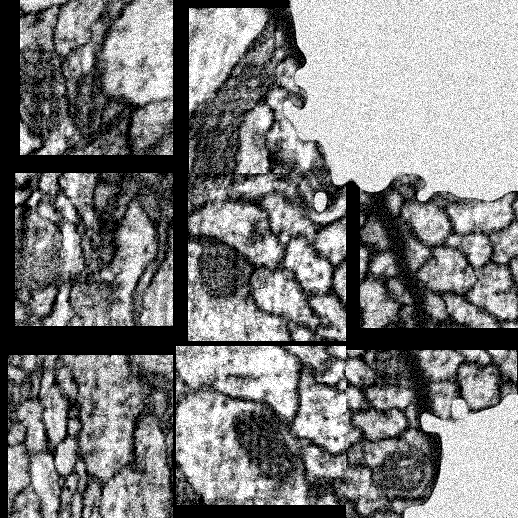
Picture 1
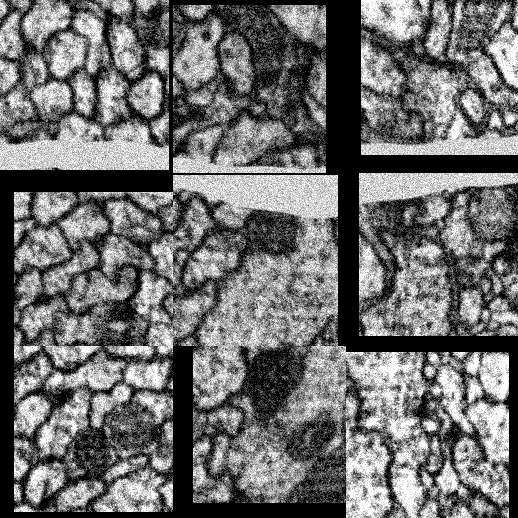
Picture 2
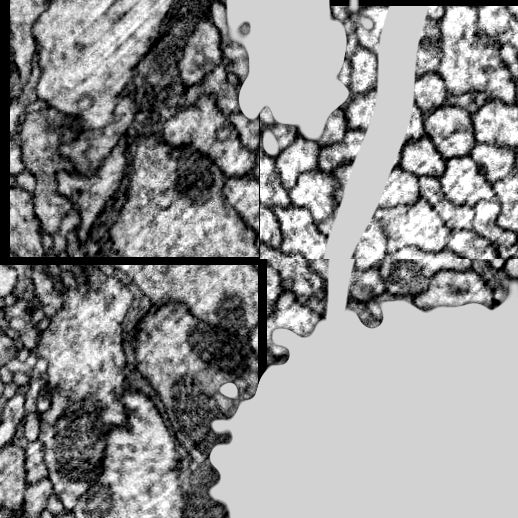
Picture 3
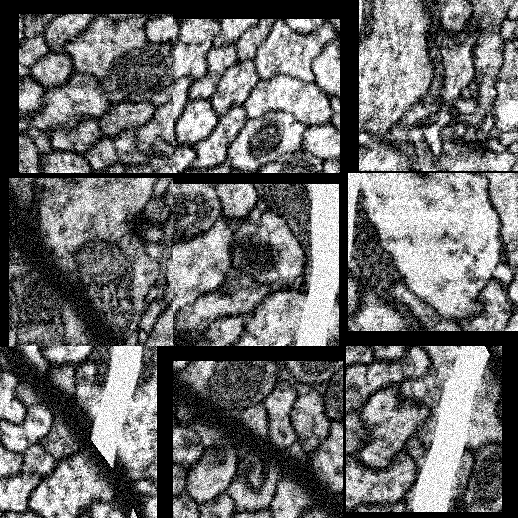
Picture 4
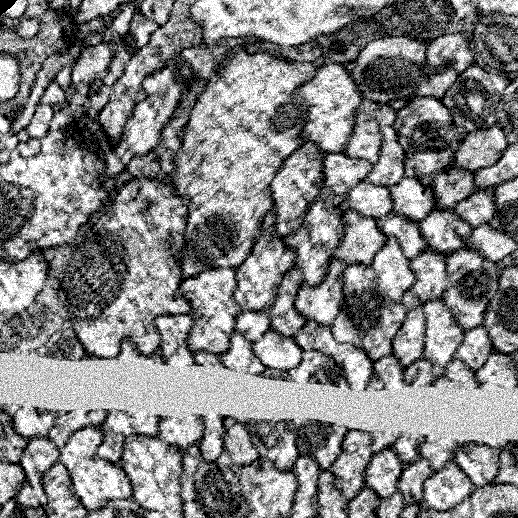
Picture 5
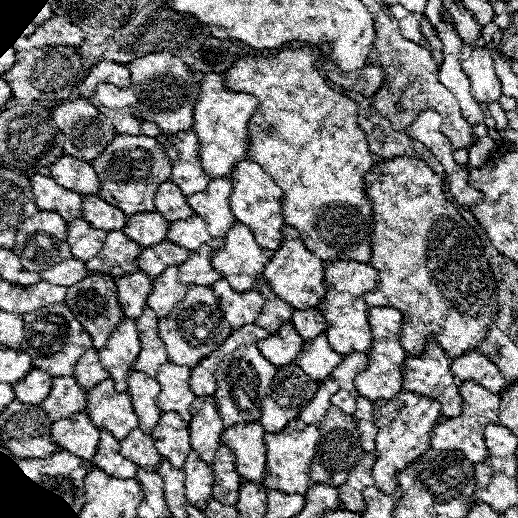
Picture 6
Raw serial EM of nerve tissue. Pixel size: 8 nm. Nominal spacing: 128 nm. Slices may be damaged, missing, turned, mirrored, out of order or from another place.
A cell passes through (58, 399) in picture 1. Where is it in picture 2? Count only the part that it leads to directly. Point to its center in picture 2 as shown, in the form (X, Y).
(453, 401)

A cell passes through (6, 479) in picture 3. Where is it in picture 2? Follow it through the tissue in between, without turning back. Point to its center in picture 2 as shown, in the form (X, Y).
(495, 482)

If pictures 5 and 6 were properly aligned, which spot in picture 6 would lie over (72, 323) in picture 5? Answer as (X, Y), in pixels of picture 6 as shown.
(495, 330)

